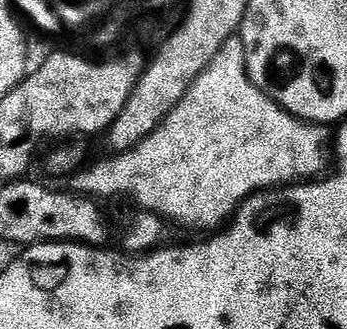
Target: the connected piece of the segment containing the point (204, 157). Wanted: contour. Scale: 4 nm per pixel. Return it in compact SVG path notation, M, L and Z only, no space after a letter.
M233 36L225 43L222 49L213 59L206 69L195 79L193 85L186 94L183 95L182 101L167 114L161 125L147 139L143 139L133 149L128 149L122 153L113 153L105 157L102 161L94 163L90 169L86 167L78 168L77 172L72 174L67 181L68 192L77 194L78 197L92 197L102 199L101 197L134 197L138 201L140 208L146 213L158 213L164 217L166 222L182 225L185 229L209 229L205 231L217 231L222 228L232 218L233 214L243 204L243 202L252 195L260 193L263 189L275 189L294 183L305 183L310 179L317 179L326 172L325 164L330 164L331 153L325 150L325 144L331 141L331 133L328 128L312 124L308 121L301 121L297 117L292 117L283 107L279 107L267 94L259 87L255 87L249 80L249 72L245 66L245 48L241 42L240 36Z

